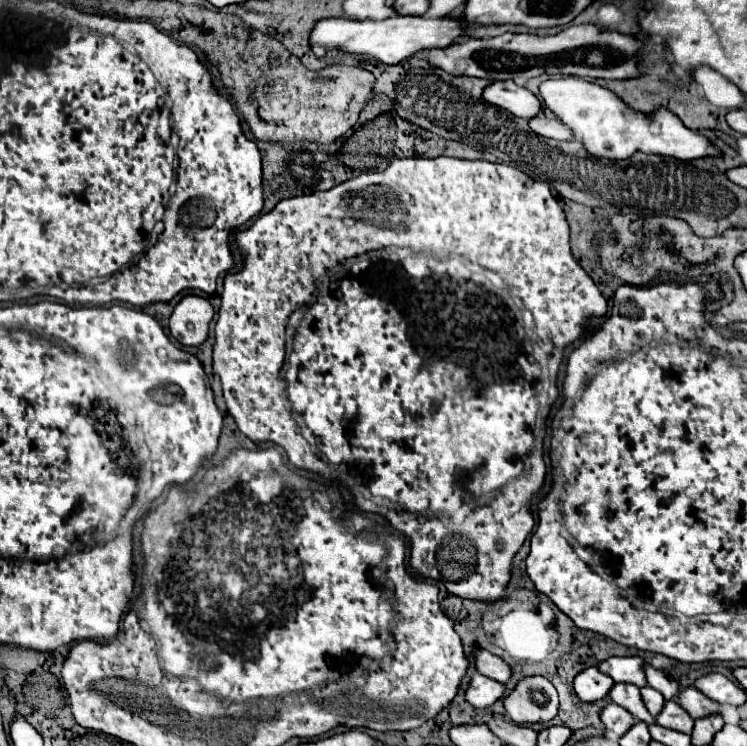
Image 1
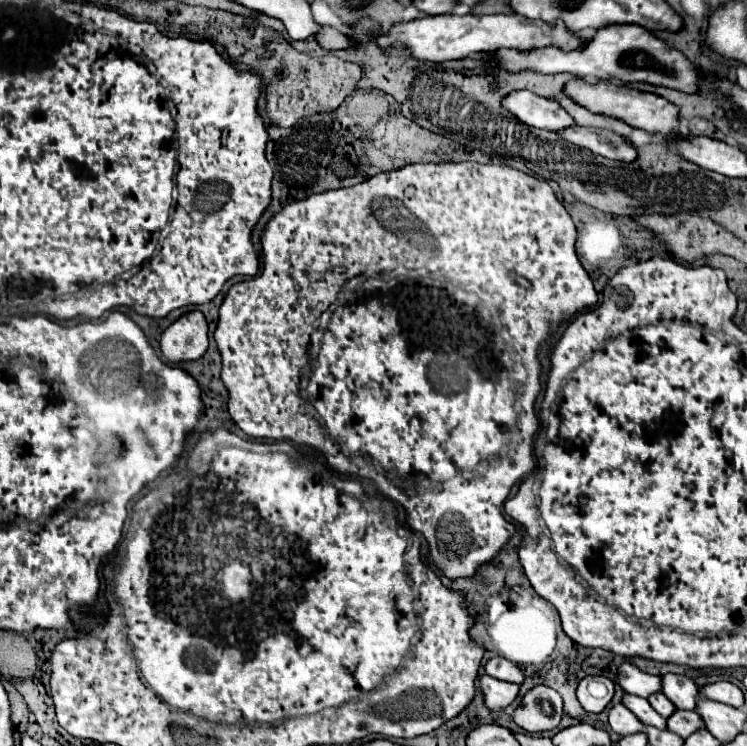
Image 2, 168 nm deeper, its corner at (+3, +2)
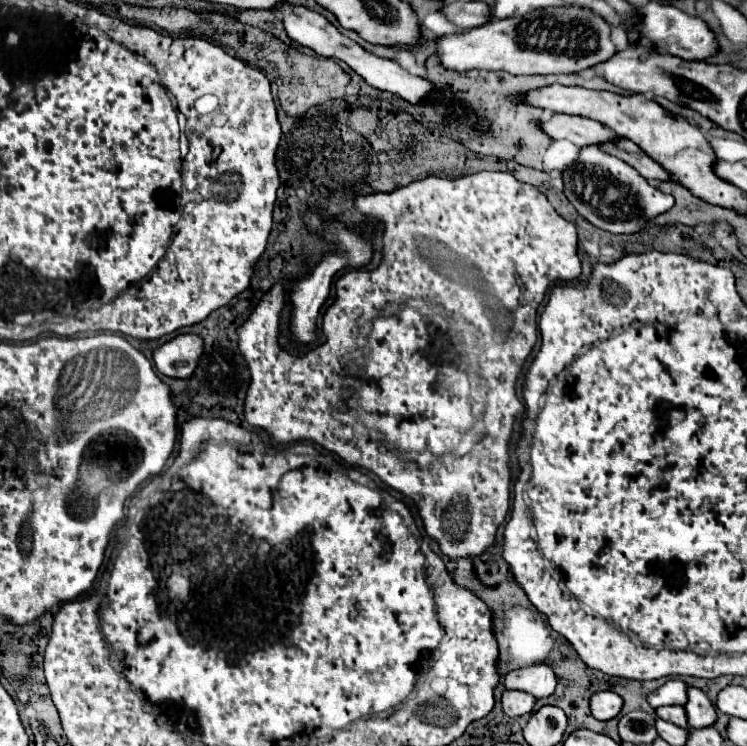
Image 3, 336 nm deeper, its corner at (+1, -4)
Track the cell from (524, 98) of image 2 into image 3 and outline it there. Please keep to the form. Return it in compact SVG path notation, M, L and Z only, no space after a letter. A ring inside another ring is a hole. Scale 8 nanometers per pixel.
M554 114L550 122L540 122L540 126L550 138L556 140L564 138L576 146L590 146L590 144L604 144L618 140L618 136L608 126L580 116Z

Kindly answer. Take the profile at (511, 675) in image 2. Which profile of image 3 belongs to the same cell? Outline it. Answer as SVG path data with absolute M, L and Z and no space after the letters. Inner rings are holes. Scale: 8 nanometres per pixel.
M536 664L508 672L504 684L508 690L522 690L536 698L546 698L556 688L556 674L548 664Z

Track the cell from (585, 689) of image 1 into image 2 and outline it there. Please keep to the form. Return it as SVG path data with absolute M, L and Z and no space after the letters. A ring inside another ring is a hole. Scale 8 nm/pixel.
M588 676L580 680L576 696L584 710L602 712L614 696L614 682L606 676Z

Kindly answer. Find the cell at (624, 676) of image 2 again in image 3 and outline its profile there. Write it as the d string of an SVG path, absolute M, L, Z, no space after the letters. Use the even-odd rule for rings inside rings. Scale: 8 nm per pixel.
M674 678L674 680L668 680L664 686L660 686L656 692L652 692L648 696L648 702L652 708L660 708L660 706L684 706L686 704L686 688L688 684Z

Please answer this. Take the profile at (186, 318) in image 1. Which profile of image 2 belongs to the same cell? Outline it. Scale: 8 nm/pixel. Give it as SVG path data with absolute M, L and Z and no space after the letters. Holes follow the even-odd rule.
M200 310L182 314L162 332L160 348L168 362L200 358L208 348L208 324L204 314Z

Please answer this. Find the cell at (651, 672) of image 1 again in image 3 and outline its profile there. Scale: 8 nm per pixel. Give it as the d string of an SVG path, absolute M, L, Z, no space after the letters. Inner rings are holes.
M688 688L688 704L684 708L686 708L686 714L688 714L688 726L690 728L714 726L716 708L702 690Z

